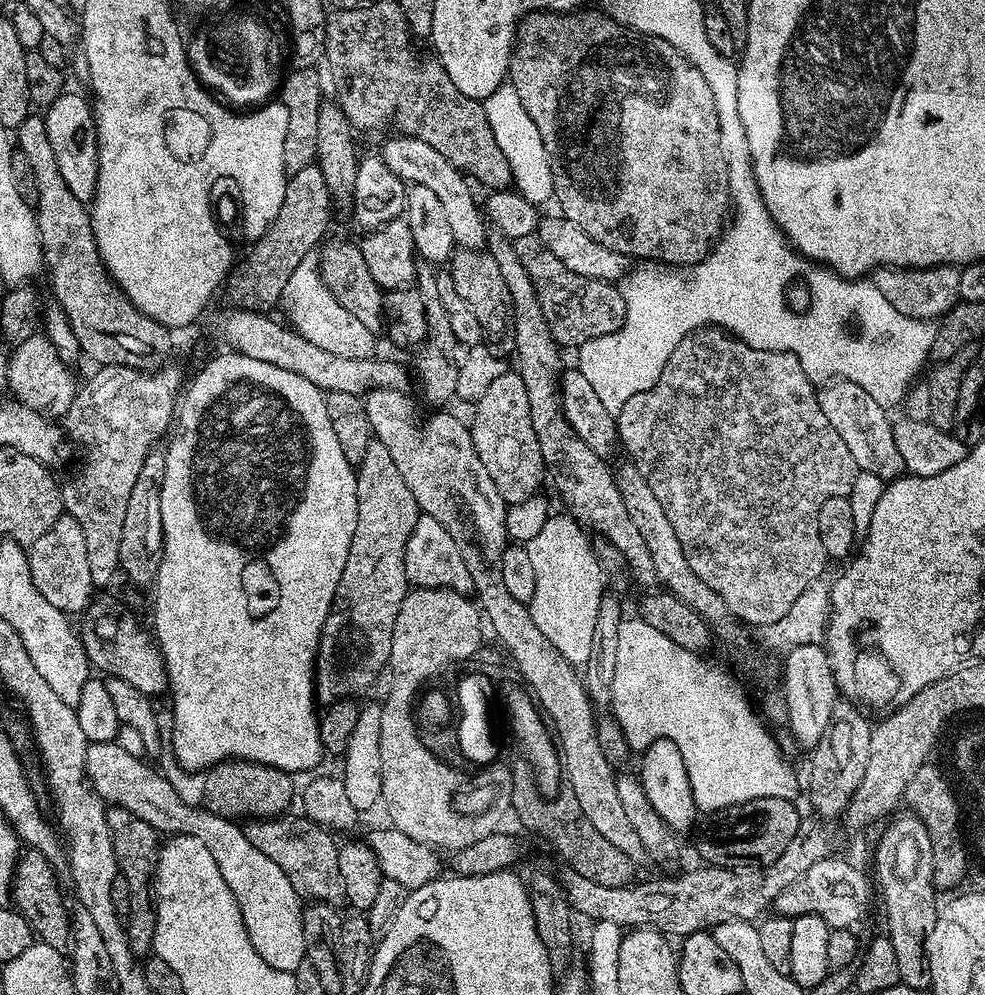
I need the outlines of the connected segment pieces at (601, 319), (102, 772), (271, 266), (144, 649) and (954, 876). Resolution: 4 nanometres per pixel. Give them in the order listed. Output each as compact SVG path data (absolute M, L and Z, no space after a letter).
M539 235L518 238L514 243L522 266L526 266L526 274L530 274L530 282L534 282L542 314L546 314L546 322L557 344L579 346L587 340L610 334L622 327L627 316L626 302L615 283L591 280L582 274L574 274L574 270L566 270L566 266L562 266L562 262L550 254Z
M89 744L86 750L86 762L84 772L88 775L88 782L92 789L98 793L105 805L125 808L130 814L138 814L142 822L146 822L157 834L175 834L177 836L197 836L214 854L214 862L218 862L218 870L222 870L222 878L226 878L226 886L234 894L234 898L240 907L240 913L244 916L244 925L248 931L250 942L254 950L274 970L295 973L299 964L304 961L304 935L302 934L302 897L290 886L290 878L282 874L282 866L275 864L262 850L254 850L246 838L243 827L235 820L228 820L225 816L219 816L208 811L203 806L195 808L192 804L183 804L180 796L176 793L173 781L163 772L152 768L147 764L147 759L128 753L126 750L106 744Z
M313 163L302 170L291 173L286 186L286 198L282 198L282 206L278 209L278 218L270 222L266 234L262 234L251 245L252 248L244 256L244 261L233 267L227 281L228 300L231 307L246 312L267 313L281 303L286 282L290 282L290 274L298 270L298 262L309 259L308 251L315 240L325 239L324 231L332 220L334 205L332 195L322 176L319 164Z
M97 595L83 613L82 619L84 629L79 629L79 637L88 661L97 673L104 672L100 674L122 678L130 682L134 690L153 698L159 697L159 692L169 687L164 655L154 643L149 629L144 629L136 621L135 614L126 605L119 604L112 596Z
M929 762L921 772L914 774L904 791L903 803L908 803L911 815L917 816L926 826L932 847L932 882L937 889L952 888L964 876L968 868L968 848L964 845L964 836L960 833L960 804L948 785L948 780Z

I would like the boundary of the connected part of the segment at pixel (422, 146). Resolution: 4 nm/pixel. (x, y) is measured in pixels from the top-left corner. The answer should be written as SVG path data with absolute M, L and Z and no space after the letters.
M396 134L393 140L386 141L382 155L386 166L390 166L390 170L394 170L394 174L398 174L405 182L421 184L427 186L429 190L434 190L438 202L442 202L442 207L446 209L450 230L459 247L473 250L485 247L489 234L486 216L478 203L478 196L476 200L475 194L472 193L473 185L469 183L460 169L455 168L446 158L442 158L442 154L434 150L434 146L426 146L426 142L403 134Z

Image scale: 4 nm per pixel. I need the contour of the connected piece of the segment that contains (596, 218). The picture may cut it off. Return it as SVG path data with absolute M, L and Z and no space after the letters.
M580 10L575 14L571 12L530 12L519 24L516 25L516 39L512 41L512 57L508 63L508 76L510 82L514 86L514 90L518 94L518 98L522 98L522 106L526 106L526 114L530 114L530 118L534 118L534 126L538 126L538 134L542 134L542 146L546 146L546 154L550 162L550 174L554 178L554 204L557 204L559 215L570 218L570 222L576 223L582 230L586 230L586 234L590 234L590 238L594 238L594 242L602 242L602 246L610 246L610 250L614 250L618 254L629 258L637 256L640 262L659 262L664 266L685 266L692 265L704 260L712 251L715 243L720 238L720 233L726 227L726 221L730 216L732 206L732 198L730 196L730 186L728 185L728 167L726 166L726 158L722 150L722 138L720 137L720 123L718 122L718 110L714 106L714 94L710 92L710 86L706 82L706 78L702 78L702 74L695 66L691 64L684 55L674 46L670 46L670 42L666 42L657 36L649 36L647 34L635 32L626 24L619 24L611 16L600 12L588 12L589 10Z

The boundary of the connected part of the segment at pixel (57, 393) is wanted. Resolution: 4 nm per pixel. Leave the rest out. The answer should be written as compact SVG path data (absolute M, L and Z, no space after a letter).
M37 334L11 349L8 358L7 391L16 403L24 404L38 414L49 418L62 418L70 410L70 402L74 402L76 397L78 380L72 377L72 371L47 334Z

